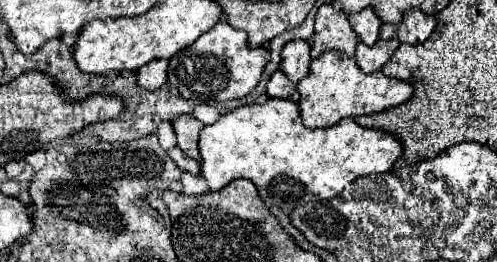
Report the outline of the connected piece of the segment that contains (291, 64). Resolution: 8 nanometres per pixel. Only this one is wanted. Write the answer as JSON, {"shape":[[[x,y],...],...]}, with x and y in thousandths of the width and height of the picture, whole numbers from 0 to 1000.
{"shape":[[[590,156],[577,164],[565,195],[565,271],[577,286],[581,309],[602,317],[622,279],[622,164],[618,156]]]}

